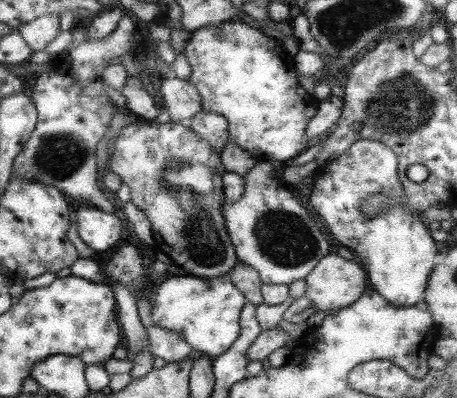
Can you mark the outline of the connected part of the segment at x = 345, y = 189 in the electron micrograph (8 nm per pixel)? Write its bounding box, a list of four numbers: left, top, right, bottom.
[309,140,441,306]

